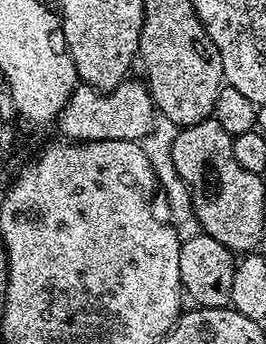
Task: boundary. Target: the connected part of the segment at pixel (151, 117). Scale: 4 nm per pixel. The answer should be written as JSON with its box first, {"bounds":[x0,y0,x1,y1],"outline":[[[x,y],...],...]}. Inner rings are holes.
{"bounds":[58,80,158,142],"outline":[[[125,80],[114,89],[103,92],[77,85],[68,102],[62,108],[58,127],[65,139],[74,142],[97,142],[98,140],[126,140],[140,142],[150,132],[158,111],[152,105],[152,97],[143,81]]]}

